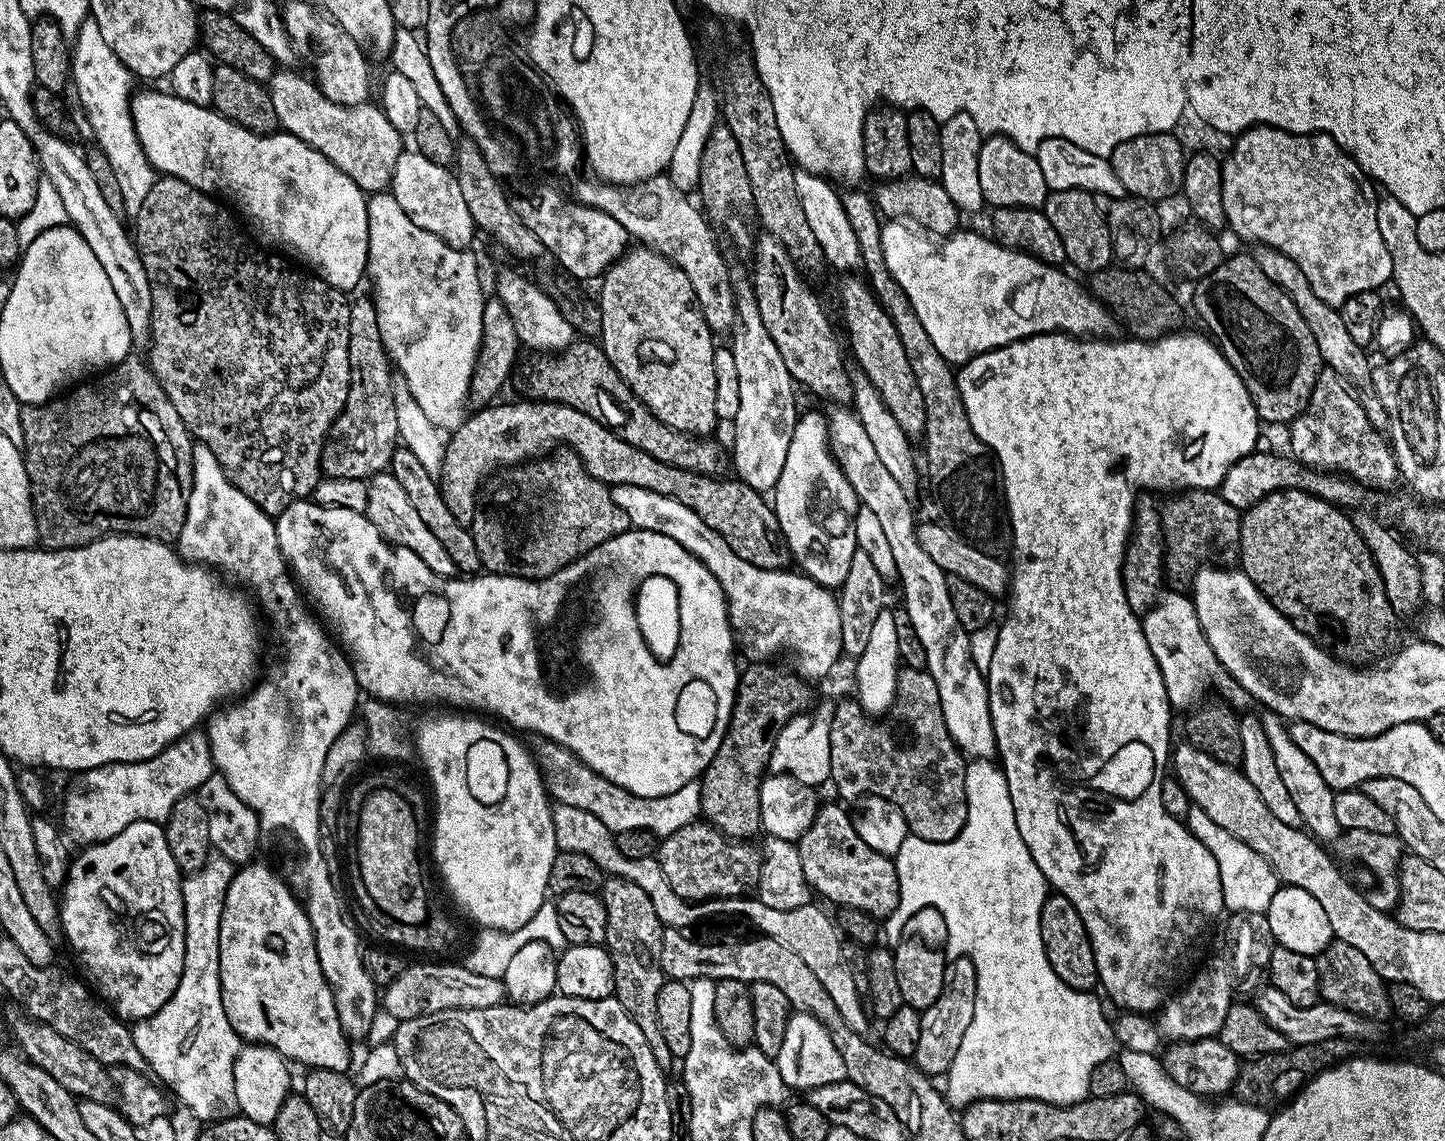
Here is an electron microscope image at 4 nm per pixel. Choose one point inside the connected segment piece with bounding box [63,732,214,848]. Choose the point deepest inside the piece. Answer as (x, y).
(117, 794)

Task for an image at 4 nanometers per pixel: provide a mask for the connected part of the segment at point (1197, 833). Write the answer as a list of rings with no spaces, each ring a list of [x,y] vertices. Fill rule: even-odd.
[[[1191,805],[1189,815],[1184,821],[1192,836],[1214,855],[1218,862],[1219,880],[1222,882],[1223,900],[1225,907],[1235,914],[1267,913],[1270,902],[1280,887],[1280,879],[1268,862],[1256,850],[1234,837],[1228,830],[1211,821],[1201,807]]]

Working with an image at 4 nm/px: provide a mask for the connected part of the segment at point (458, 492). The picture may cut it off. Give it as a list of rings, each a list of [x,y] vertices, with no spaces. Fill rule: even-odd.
[[[527,399],[517,404],[496,402],[473,411],[473,416],[469,420],[468,417],[463,419],[447,437],[438,483],[446,506],[450,506],[450,514],[454,514],[461,524],[471,525],[478,507],[476,483],[491,468],[499,464],[516,464],[527,456],[539,457],[543,448],[567,446],[583,460],[584,469],[603,484],[642,486],[654,490],[654,494],[666,494],[666,498],[682,502],[682,506],[694,510],[694,514],[698,514],[710,530],[726,538],[726,546],[730,546],[738,558],[746,558],[746,562],[759,568],[784,570],[789,567],[788,545],[780,534],[775,507],[769,501],[767,504],[764,501],[767,499],[743,480],[720,480],[724,478],[703,476],[700,472],[658,462],[658,458],[650,458],[650,454],[630,446],[630,442],[622,442],[622,438],[615,436],[606,426],[594,422],[594,418],[582,414],[582,410],[574,410],[552,400]]]

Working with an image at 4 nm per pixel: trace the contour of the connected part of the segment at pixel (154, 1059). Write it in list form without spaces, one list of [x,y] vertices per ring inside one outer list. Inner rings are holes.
[[[211,853],[202,870],[186,876],[184,901],[184,969],[178,990],[149,1020],[131,1025],[136,1055],[148,1063],[149,1069],[188,1068],[187,1103],[198,1107],[201,1121],[228,1120],[239,1113],[238,1094],[234,1094],[234,1062],[242,1041],[230,1026],[222,1006],[220,993],[220,951],[218,934],[222,926],[222,910],[226,890],[238,871],[220,853]]]

